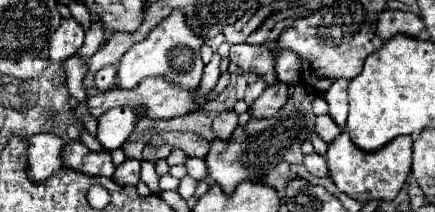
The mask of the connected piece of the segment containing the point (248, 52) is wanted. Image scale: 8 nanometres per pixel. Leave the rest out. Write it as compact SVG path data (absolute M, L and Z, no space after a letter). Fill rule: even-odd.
M233 44L229 50L231 62L235 62L243 70L255 70L257 74L265 76L267 84L275 84L275 62L269 48L251 46L251 44Z

